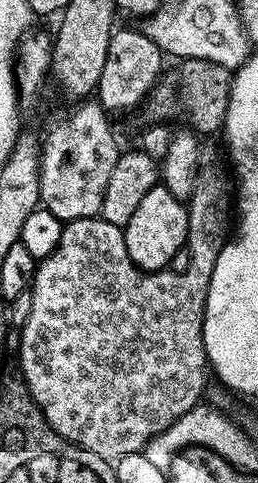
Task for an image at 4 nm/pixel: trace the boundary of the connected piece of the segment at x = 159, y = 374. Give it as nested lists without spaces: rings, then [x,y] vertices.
[[[209,149],[202,150],[201,164],[195,177],[195,189],[191,200],[191,254],[186,272],[173,272],[170,269],[163,271],[140,271],[133,264],[127,253],[125,232],[120,227],[111,225],[100,217],[92,219],[70,219],[61,228],[59,245],[37,265],[37,272],[33,274],[31,288],[31,317],[27,317],[27,325],[20,328],[21,335],[21,371],[20,378],[24,379],[29,387],[33,400],[39,405],[43,417],[55,429],[55,433],[63,436],[67,442],[79,445],[91,453],[110,461],[122,459],[124,455],[135,455],[144,452],[145,446],[156,435],[163,433],[183,413],[187,413],[202,402],[205,391],[205,375],[207,364],[205,362],[205,346],[203,345],[203,317],[205,316],[205,302],[207,289],[211,285],[211,273],[215,273],[215,261],[219,261],[219,253],[223,253],[225,244],[231,239],[231,219],[229,211],[234,210],[235,203],[231,198],[231,175],[223,164],[217,160],[217,155]]]

